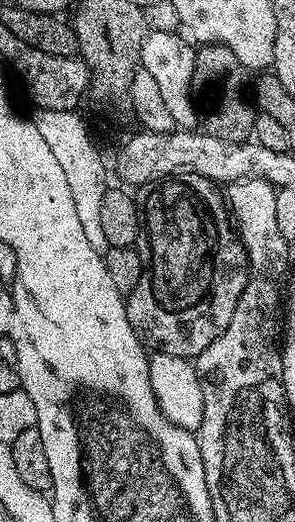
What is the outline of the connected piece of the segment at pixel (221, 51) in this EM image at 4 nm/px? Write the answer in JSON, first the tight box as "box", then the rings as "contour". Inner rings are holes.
{"box":[191,43,257,144],"contour":[[[205,43],[197,49],[191,89],[200,100],[202,97],[209,101],[209,106],[203,109],[204,132],[215,135],[215,139],[223,139],[223,143],[242,144],[253,137],[257,113],[254,102],[247,96],[245,76],[247,70],[239,63],[239,59],[235,59],[235,51],[231,51],[231,47]]]}

